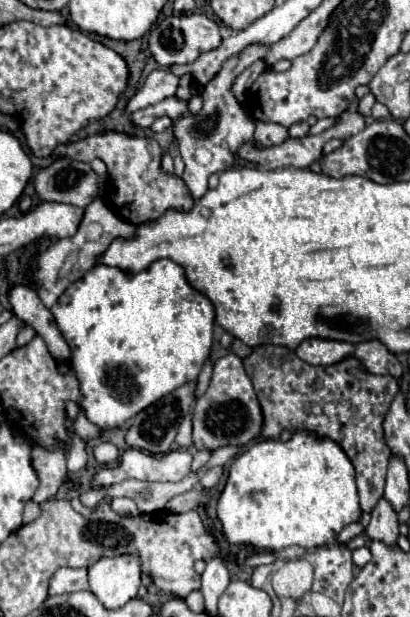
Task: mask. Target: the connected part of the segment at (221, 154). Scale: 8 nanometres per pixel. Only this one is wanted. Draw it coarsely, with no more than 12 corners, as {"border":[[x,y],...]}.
{"border":[[268,45],[224,61],[204,109],[172,125],[194,199],[252,141],[254,121],[230,85]]}

